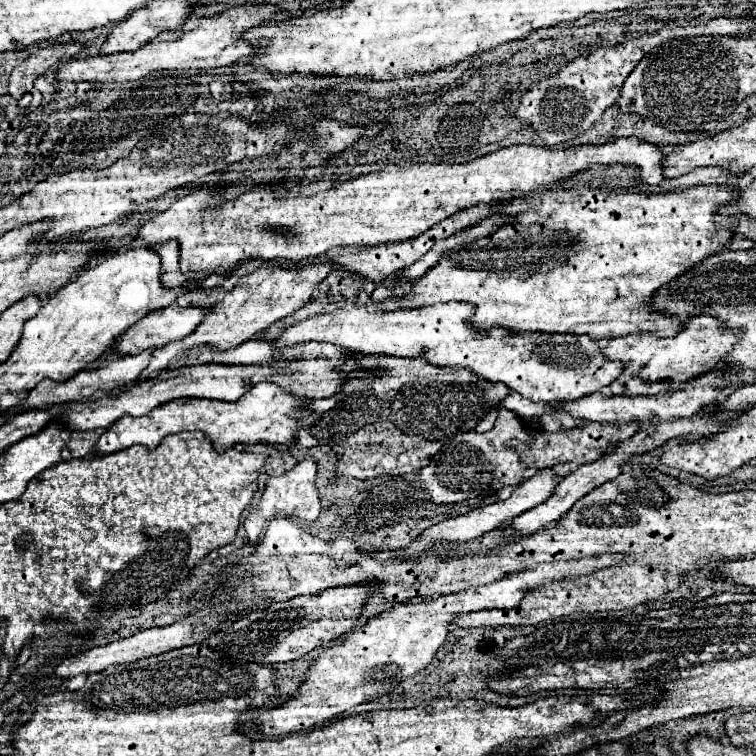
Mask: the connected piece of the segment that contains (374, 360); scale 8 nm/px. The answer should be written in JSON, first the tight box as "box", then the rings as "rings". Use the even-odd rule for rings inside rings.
{"box":[311,355,509,479],"rings":[[[357,355],[341,365],[345,375],[341,391],[335,395],[337,407],[327,411],[313,427],[311,435],[321,441],[321,445],[339,445],[343,453],[337,455],[337,475],[347,475],[355,479],[373,479],[377,475],[405,475],[425,467],[443,443],[455,437],[455,433],[471,431],[479,421],[495,409],[507,395],[509,387],[491,383],[477,377],[471,369],[451,369],[429,363],[425,357],[403,359],[393,355]]]}

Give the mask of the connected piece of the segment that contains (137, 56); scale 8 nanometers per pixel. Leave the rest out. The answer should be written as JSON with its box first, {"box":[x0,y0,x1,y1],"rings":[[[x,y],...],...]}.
{"box":[55,3,279,83],"rings":[[[261,3],[261,5],[239,5],[229,7],[227,11],[213,15],[213,17],[197,17],[187,19],[179,29],[175,31],[163,31],[153,41],[143,45],[137,51],[123,51],[113,53],[105,57],[89,57],[89,59],[73,59],[65,65],[61,65],[55,73],[57,81],[71,83],[71,81],[91,81],[91,83],[123,83],[123,81],[135,81],[151,71],[157,69],[191,69],[191,71],[209,71],[223,65],[233,65],[245,59],[247,55],[257,53],[257,47],[253,47],[249,41],[245,41],[241,35],[265,21],[269,21],[275,13],[279,13],[279,7],[273,3]]]}

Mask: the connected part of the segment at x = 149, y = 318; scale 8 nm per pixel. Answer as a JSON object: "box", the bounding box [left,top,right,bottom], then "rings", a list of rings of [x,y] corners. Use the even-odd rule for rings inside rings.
{"box":[117,305,211,355],"rings":[[[169,305],[147,313],[141,321],[131,325],[121,341],[117,343],[117,351],[137,355],[145,349],[165,347],[171,341],[179,341],[193,333],[201,319],[211,313],[207,307],[179,307]]]}

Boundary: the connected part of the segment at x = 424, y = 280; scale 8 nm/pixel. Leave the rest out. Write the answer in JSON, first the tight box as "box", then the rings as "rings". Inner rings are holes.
{"box":[317,185,737,339],"rings":[[[697,185],[685,191],[673,193],[643,193],[643,191],[597,191],[587,187],[577,189],[547,189],[533,191],[523,199],[503,203],[499,207],[475,205],[445,221],[437,223],[427,233],[401,243],[387,243],[377,247],[365,247],[351,251],[349,247],[331,249],[317,261],[333,261],[345,271],[367,277],[367,281],[383,283],[387,277],[395,277],[397,271],[415,263],[431,245],[463,229],[463,221],[481,221],[489,213],[513,213],[515,221],[497,229],[489,237],[475,241],[473,245],[457,247],[445,255],[433,269],[429,269],[419,281],[411,283],[411,293],[397,303],[399,307],[425,307],[439,301],[469,301],[477,307],[473,315],[475,329],[489,329],[491,325],[509,327],[509,331],[545,331],[545,333],[587,333],[593,339],[613,339],[631,333],[651,331],[657,337],[671,337],[683,329],[683,321],[671,319],[665,313],[651,309],[651,301],[657,289],[671,279],[689,271],[703,259],[721,253],[733,239],[733,219],[719,213],[723,205],[737,199],[737,185]]]}

